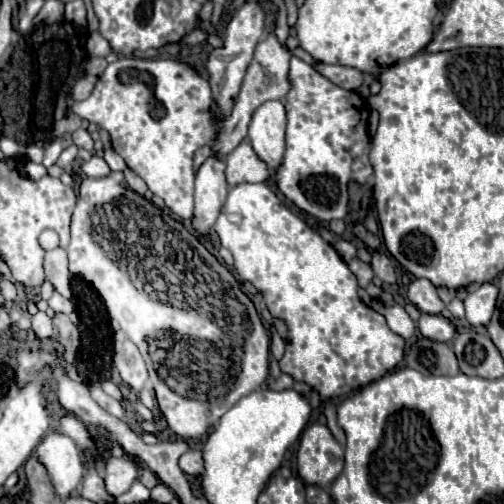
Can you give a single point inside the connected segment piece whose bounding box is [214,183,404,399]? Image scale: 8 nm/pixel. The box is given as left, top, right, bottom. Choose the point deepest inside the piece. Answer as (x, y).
(337, 345)

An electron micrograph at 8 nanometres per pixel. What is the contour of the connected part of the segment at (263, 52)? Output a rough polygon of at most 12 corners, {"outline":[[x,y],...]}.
{"outline":[[274,33],[254,51],[244,85],[212,145],[232,153],[252,113],[284,99],[292,51]]}

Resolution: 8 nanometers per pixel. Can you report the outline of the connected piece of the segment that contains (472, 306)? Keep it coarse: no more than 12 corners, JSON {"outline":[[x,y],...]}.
{"outline":[[482,283],[464,299],[472,327],[488,325],[498,287]]}

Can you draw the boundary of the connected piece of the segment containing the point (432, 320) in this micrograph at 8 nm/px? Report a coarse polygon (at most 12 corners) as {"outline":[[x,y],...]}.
{"outline":[[422,313],[418,329],[432,341],[452,341],[454,325]]}

